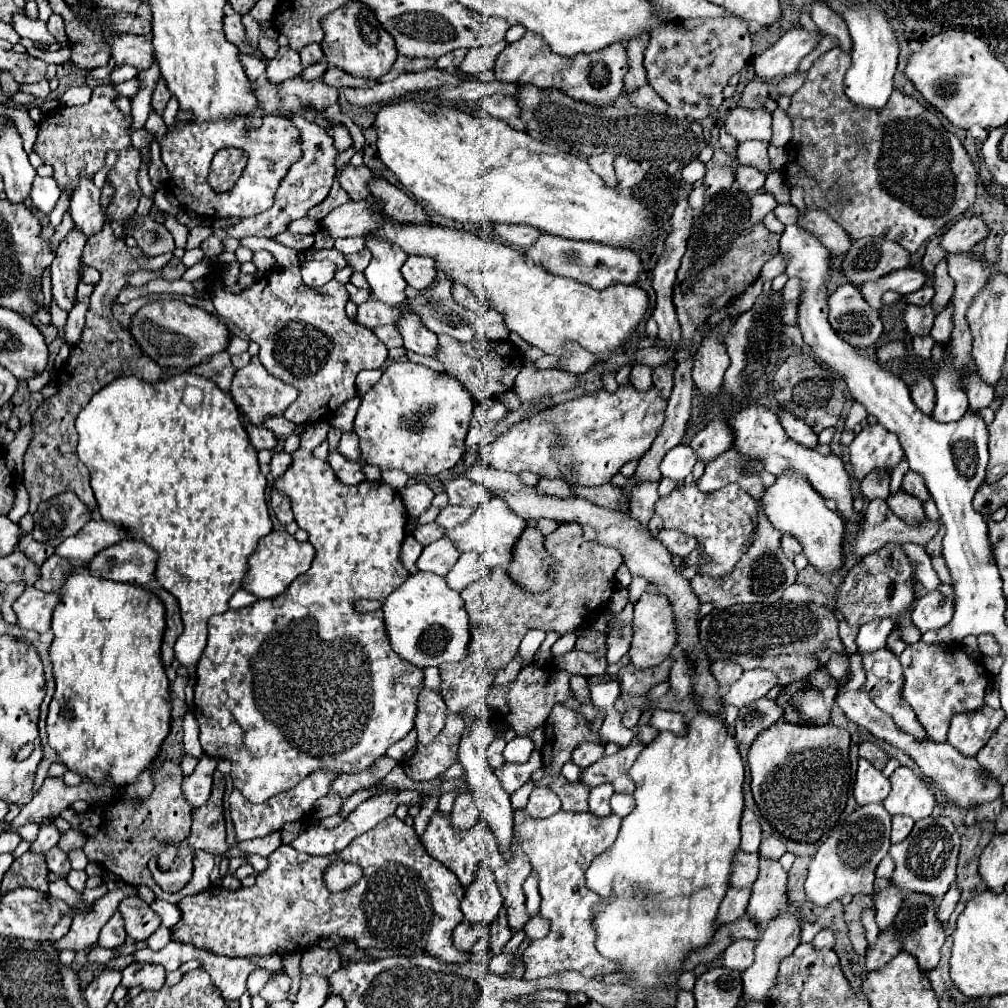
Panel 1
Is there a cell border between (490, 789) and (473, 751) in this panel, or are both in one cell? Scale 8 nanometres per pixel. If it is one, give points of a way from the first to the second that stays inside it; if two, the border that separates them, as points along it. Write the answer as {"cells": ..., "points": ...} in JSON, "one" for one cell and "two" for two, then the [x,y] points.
{"cells":"one","points":[[475,764]]}

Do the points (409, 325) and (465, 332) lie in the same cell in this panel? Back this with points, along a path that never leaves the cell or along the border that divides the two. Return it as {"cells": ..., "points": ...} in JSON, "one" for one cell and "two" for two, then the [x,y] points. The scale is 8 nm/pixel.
{"cells":"two","points":[[409,310],[415,316],[418,316],[419,320],[437,336]]}

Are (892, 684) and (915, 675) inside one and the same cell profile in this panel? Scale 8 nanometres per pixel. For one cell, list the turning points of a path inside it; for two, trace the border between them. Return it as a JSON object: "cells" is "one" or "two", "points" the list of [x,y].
{"cells":"two","points":[[899,656],[905,679],[902,689],[904,699],[916,712],[918,721],[926,730],[927,738]]}

